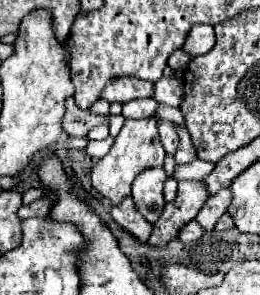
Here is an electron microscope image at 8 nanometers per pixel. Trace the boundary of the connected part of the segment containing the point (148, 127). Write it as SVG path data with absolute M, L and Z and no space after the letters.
M158 117L148 119L126 119L122 131L118 133L110 151L92 167L92 187L106 197L112 205L120 203L126 195L130 195L130 185L134 177L150 167L162 167L164 163L164 147L158 137Z

